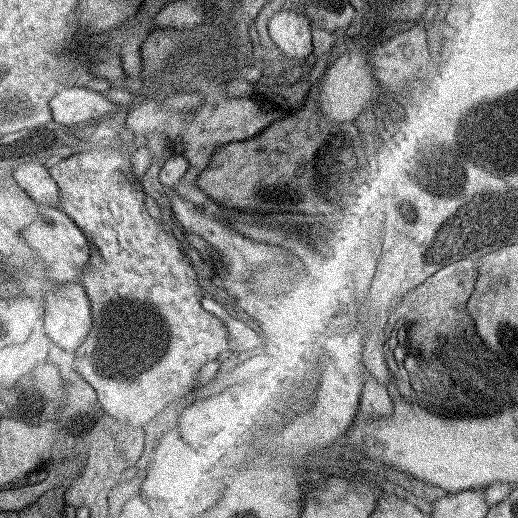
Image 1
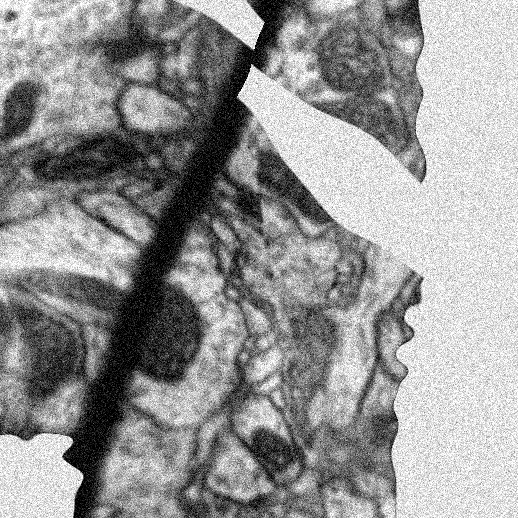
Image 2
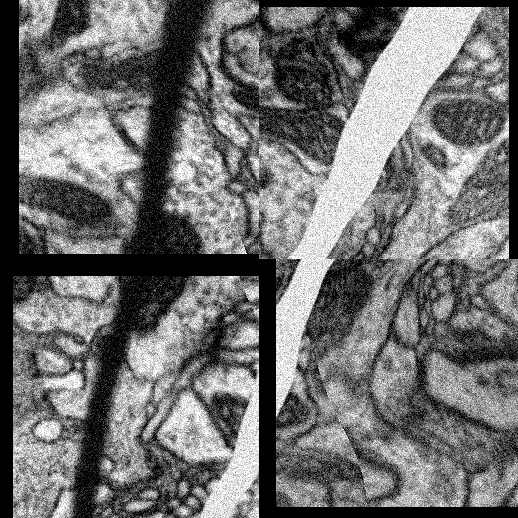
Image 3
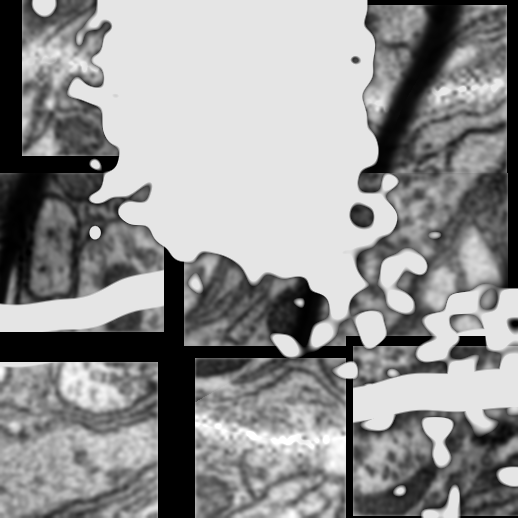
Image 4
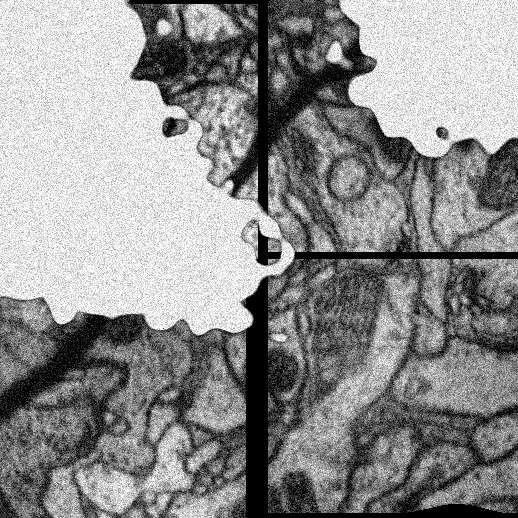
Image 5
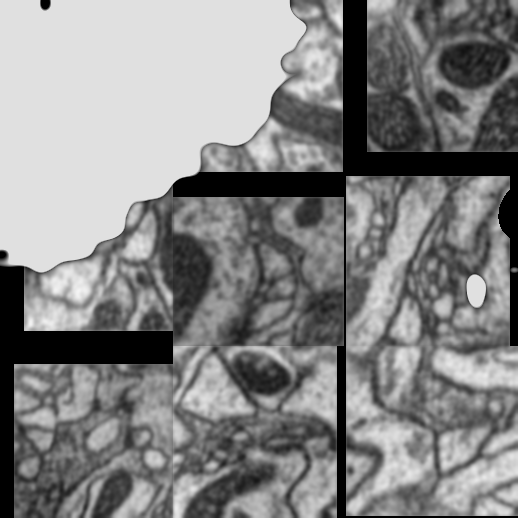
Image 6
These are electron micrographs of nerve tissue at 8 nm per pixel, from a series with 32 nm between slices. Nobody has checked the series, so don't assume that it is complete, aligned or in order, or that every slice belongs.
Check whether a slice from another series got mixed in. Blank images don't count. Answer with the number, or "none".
4

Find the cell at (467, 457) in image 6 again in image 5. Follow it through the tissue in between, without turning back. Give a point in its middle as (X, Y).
(495, 439)

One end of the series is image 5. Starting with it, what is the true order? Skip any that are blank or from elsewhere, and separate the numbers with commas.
5, 1, 2, 3, 6

